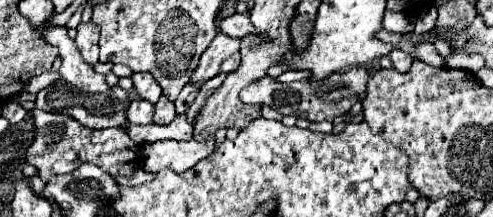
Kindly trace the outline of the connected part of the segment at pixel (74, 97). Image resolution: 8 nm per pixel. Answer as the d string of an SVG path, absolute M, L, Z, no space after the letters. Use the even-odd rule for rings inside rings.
M48 27L48 29L42 29L42 37L50 45L56 45L60 49L62 67L58 69L60 79L56 81L54 91L42 89L36 95L36 109L66 113L66 115L74 117L76 121L80 121L82 125L92 127L92 129L104 129L104 127L118 127L120 129L120 127L128 127L126 125L124 105L112 95L112 89L108 87L106 79L102 75L94 73L92 65L86 65L86 61L82 61L82 55L78 53L76 43L68 37L68 29L66 27Z

